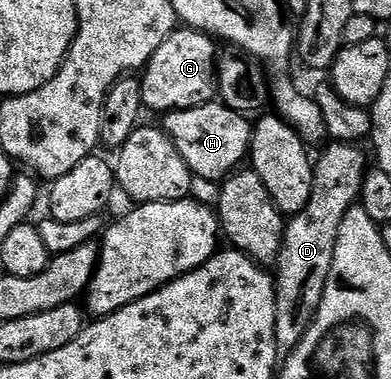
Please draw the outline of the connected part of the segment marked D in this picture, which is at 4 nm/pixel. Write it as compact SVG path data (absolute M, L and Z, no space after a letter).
M327 143L313 161L314 181L308 206L286 220L286 233L276 261L278 272L274 276L276 342L279 349L289 350L302 341L320 306L320 298L324 298L340 222L344 222L346 211L359 203L362 183L368 171L366 156L360 148L357 143Z

